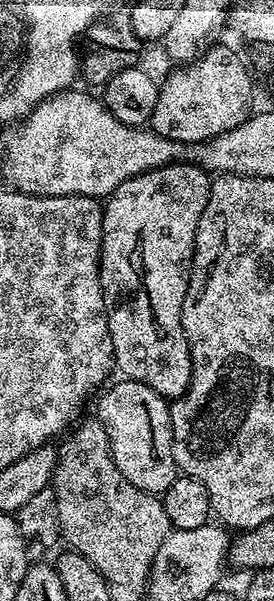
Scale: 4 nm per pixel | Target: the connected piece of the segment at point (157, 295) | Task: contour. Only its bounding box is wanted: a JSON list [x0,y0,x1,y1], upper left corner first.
[100,163,210,399]

